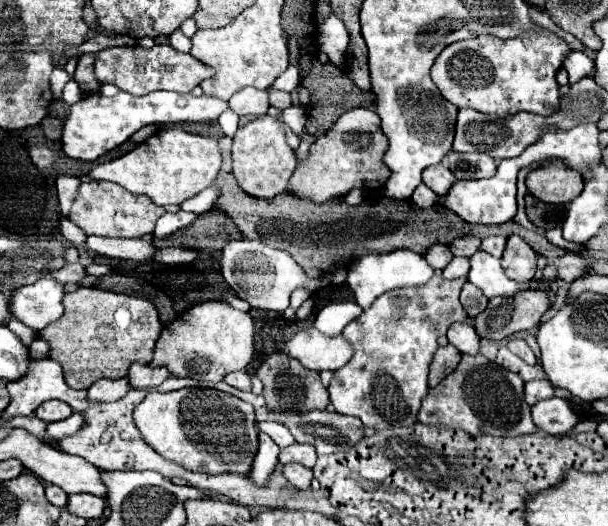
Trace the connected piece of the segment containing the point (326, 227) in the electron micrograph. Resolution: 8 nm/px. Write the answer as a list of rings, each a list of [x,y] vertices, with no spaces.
[[[223,136],[219,140],[219,148],[223,152],[223,166],[215,184],[221,188],[221,196],[217,198],[215,206],[233,218],[233,222],[237,224],[237,228],[243,232],[245,238],[259,240],[263,244],[269,244],[271,248],[287,250],[307,270],[307,274],[311,272],[311,276],[323,276],[331,272],[335,264],[347,266],[351,264],[351,258],[359,258],[365,254],[373,254],[373,252],[385,254],[399,248],[409,248],[417,254],[425,254],[427,248],[437,242],[451,244],[453,240],[465,236],[485,238],[493,234],[501,234],[501,236],[519,234],[537,254],[543,254],[547,258],[561,256],[563,252],[567,252],[565,248],[551,244],[543,234],[531,232],[515,224],[513,220],[491,226],[469,224],[441,204],[423,210],[409,200],[391,200],[387,196],[365,200],[357,206],[349,206],[341,198],[333,198],[325,204],[313,204],[293,194],[281,194],[275,196],[275,200],[257,200],[255,196],[247,196],[247,192],[239,188],[231,172],[231,138]]]

